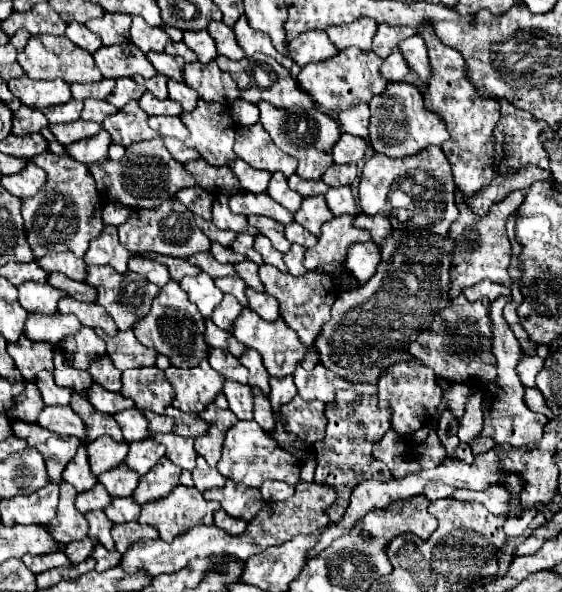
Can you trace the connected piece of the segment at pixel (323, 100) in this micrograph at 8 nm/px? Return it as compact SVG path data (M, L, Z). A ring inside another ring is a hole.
M349 48L349 50L341 50L337 56L325 62L303 66L301 72L297 74L297 80L299 80L299 88L303 92L309 92L315 104L329 110L327 114L337 116L339 112L349 110L349 106L355 106L357 102L369 102L375 94L381 94L385 90L387 80L379 72L381 64L383 60L371 50L365 52L365 50Z

